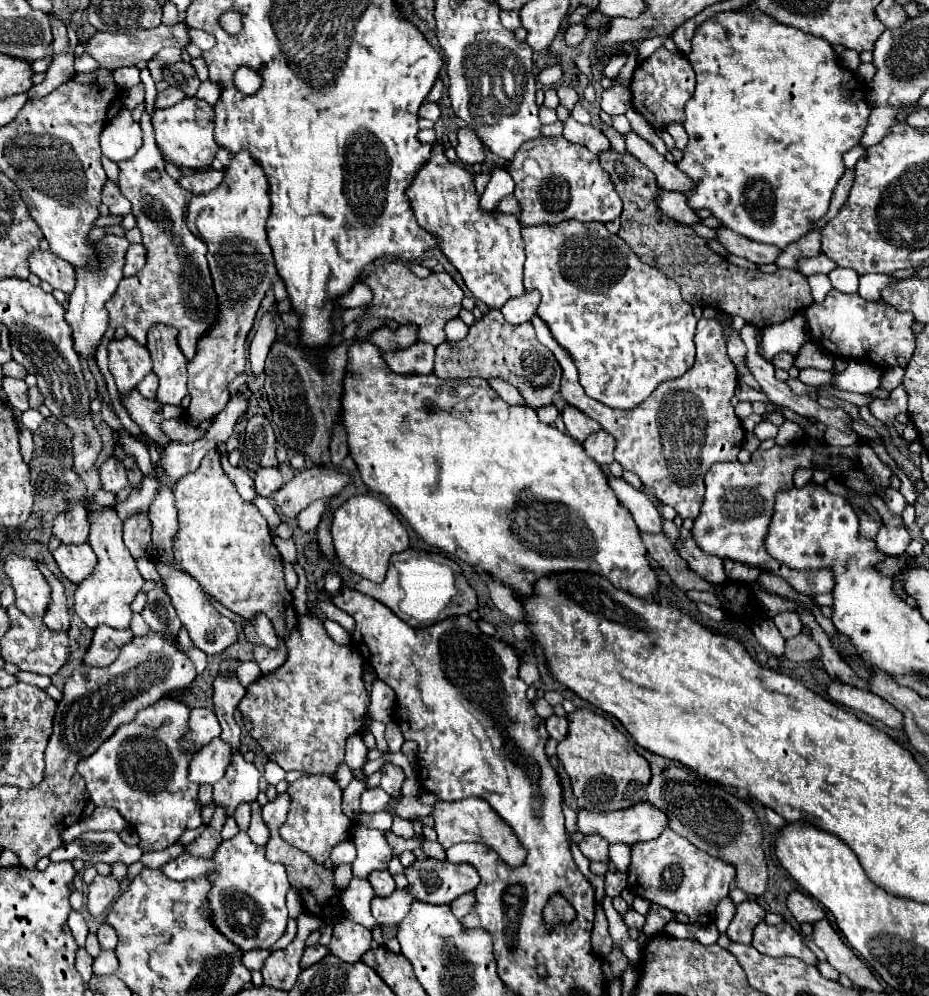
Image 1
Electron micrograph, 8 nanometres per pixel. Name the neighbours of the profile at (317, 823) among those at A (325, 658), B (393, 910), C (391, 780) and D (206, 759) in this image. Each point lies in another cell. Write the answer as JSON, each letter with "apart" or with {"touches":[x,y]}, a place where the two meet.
{"A":{"touches":[318,774]},"B":"apart","C":"apart","D":"apart"}

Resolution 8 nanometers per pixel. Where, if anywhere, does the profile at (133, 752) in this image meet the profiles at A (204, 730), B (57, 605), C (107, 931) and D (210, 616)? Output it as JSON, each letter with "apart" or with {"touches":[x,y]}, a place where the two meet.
{"A":{"touches":[182,735]},"B":"apart","C":"apart","D":"apart"}

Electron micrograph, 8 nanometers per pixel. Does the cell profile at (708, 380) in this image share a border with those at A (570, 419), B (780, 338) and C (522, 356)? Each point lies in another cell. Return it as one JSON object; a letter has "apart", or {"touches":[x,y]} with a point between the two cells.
{"A":{"touches":[586,415]},"B":"apart","C":{"touches":[549,351]}}

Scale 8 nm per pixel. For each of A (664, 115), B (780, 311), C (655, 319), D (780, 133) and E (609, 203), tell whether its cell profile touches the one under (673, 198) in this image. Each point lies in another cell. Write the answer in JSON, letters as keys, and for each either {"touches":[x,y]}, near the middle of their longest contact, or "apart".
{"A":"apart","B":{"touches":[668,215]},"C":"apart","D":{"touches":[689,204]},"E":"apart"}

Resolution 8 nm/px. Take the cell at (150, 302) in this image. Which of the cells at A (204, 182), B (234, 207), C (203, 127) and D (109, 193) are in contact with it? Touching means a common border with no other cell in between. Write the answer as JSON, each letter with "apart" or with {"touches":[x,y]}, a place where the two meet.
{"A":{"touches":[184,188]},"B":{"touches":[208,272]},"C":{"touches":[155,139]},"D":{"touches":[125,197]}}

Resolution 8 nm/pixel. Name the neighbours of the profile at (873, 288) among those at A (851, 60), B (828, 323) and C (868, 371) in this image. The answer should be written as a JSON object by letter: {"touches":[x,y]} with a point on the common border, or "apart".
{"A":"apart","B":{"touches":[867,299]},"C":"apart"}

